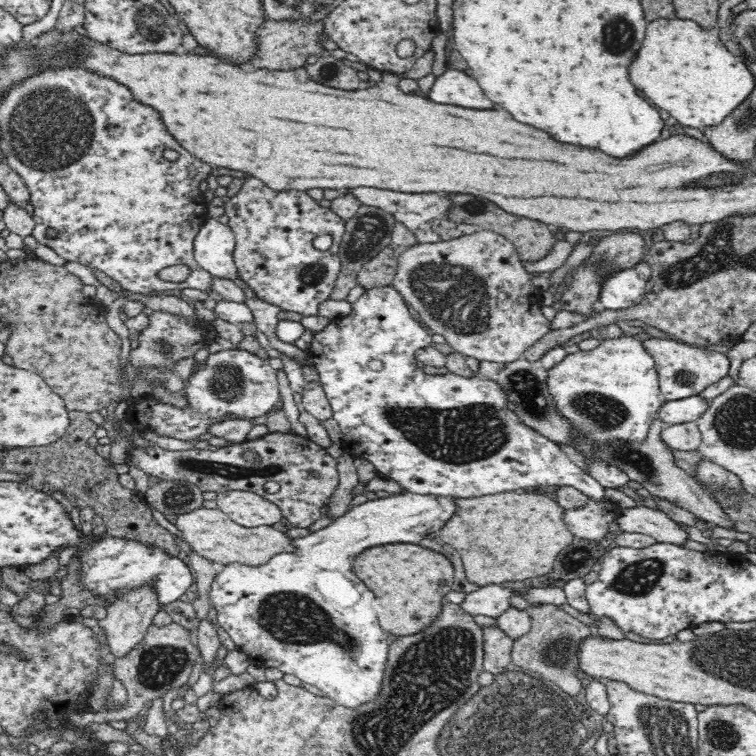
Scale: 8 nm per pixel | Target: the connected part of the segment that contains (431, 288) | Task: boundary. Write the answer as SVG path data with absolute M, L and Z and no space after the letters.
M478 230L446 242L418 243L397 255L397 271L391 285L418 312L424 326L444 336L452 351L479 361L514 362L551 330L551 321L541 313L542 289L530 283L531 274L524 270L514 245L498 233Z

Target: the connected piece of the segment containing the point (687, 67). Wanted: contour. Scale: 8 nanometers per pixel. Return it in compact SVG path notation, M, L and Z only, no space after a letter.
M662 18L648 24L642 46L630 66L630 82L638 90L642 90L644 96L648 96L658 108L670 112L680 124L692 128L704 128L704 126L716 126L746 100L746 96L754 88L754 75L740 57L731 54L722 44L716 29L705 30L704 27L688 19Z

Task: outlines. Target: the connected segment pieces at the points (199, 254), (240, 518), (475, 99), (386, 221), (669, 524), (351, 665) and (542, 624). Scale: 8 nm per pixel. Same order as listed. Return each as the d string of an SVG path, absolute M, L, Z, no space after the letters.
M206 218L194 238L195 262L208 273L238 281L232 252L235 246L233 230L218 219Z
M228 490L218 493L215 501L217 509L246 528L274 525L283 517L276 504L250 491Z
M450 70L435 80L430 90L430 100L438 104L454 104L462 108L474 110L490 110L494 104L484 96L482 88L476 80L466 76L464 72Z
M361 204L352 218L345 220L345 233L340 245L339 258L341 259L341 272L338 273L336 286L332 291L331 298L334 300L344 300L348 292L358 286L358 273L362 266L371 260L384 246L392 243L391 232L397 220L388 212L375 206Z
M636 506L622 509L618 517L614 517L618 529L626 533L638 533L650 536L657 543L671 543L682 546L689 540L688 534L659 509Z
M406 492L406 494L400 493L399 495L390 495L389 498L382 498L376 500L370 500L351 508L349 512L346 512L342 517L336 518L330 526L318 530L304 536L304 538L298 538L294 540L294 545L298 547L295 552L286 552L276 554L262 566L248 566L241 562L232 562L230 564L218 567L218 572L210 584L210 590L208 592L208 599L211 607L216 611L216 617L218 617L218 624L222 627L235 643L237 650L242 651L248 655L248 658L252 660L252 663L268 667L278 668L283 674L294 674L301 682L300 686L305 689L313 690L314 692L324 695L332 700L336 701L342 706L348 708L354 708L362 702L368 702L372 698L376 698L382 690L382 678L384 678L384 670L386 666L386 660L388 658L388 646L391 637L381 627L381 624L376 618L376 612L372 608L372 600L374 600L374 594L368 590L366 584L362 584L356 576L348 576L348 568L352 568L354 559L358 554L361 554L364 550L393 543L407 543L407 544L419 544L420 541L427 537L428 534L436 533L440 531L448 518L457 512L454 498L420 495Z
M545 603L528 607L531 628L526 634L513 642L511 657L518 666L526 670L533 670L534 674L541 674L542 678L558 685L560 690L568 694L578 694L582 690L578 678L578 642L591 635L591 628L580 620L564 612L560 605Z

